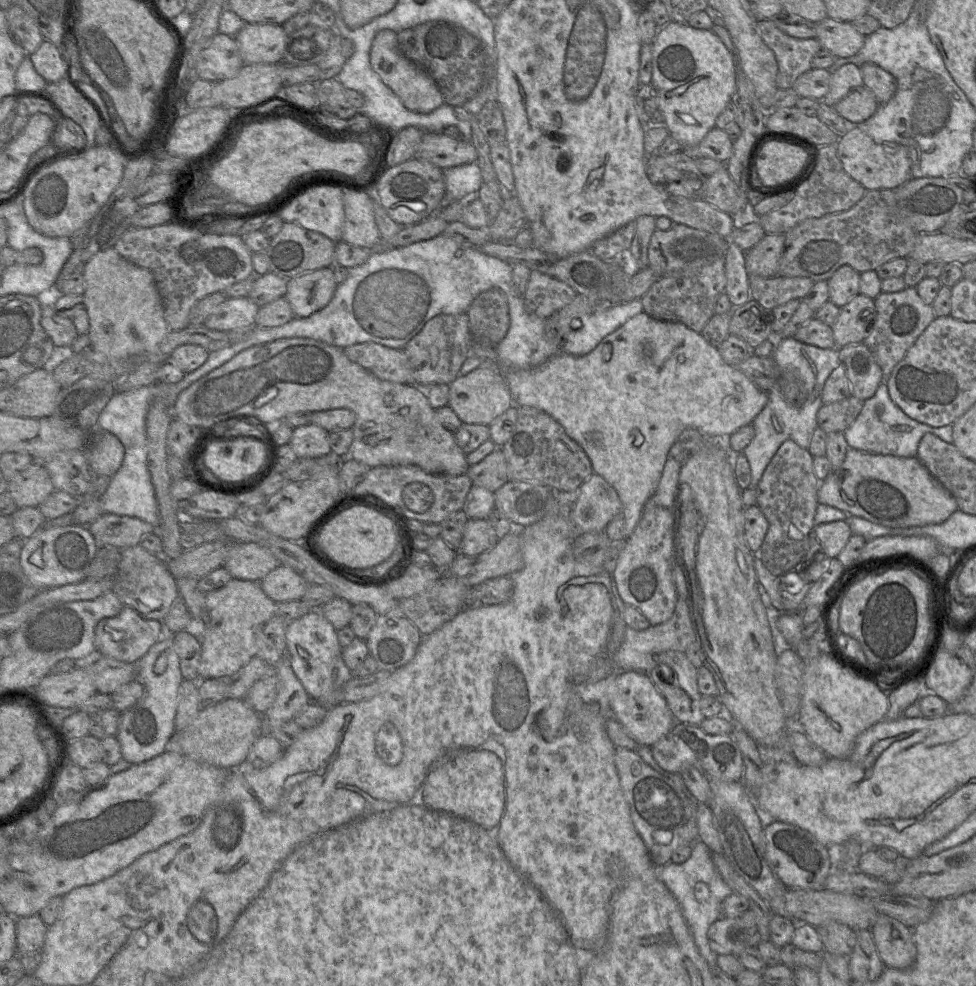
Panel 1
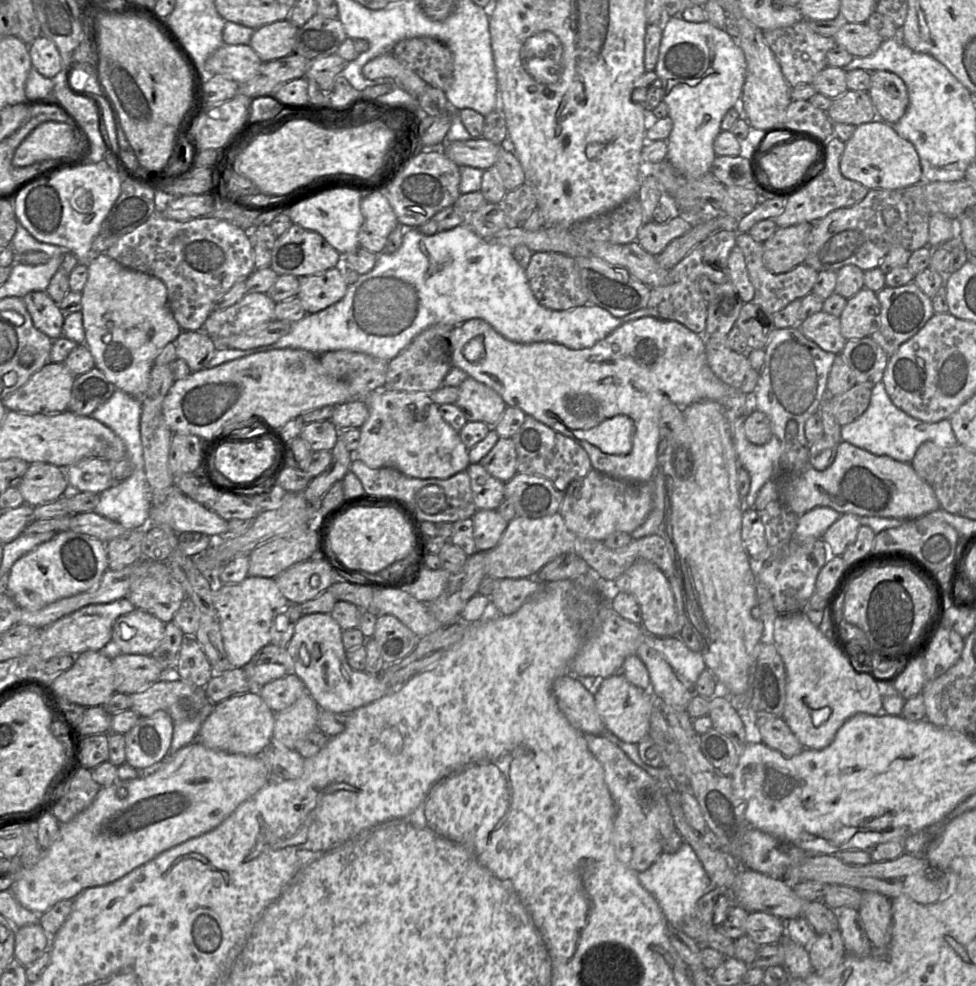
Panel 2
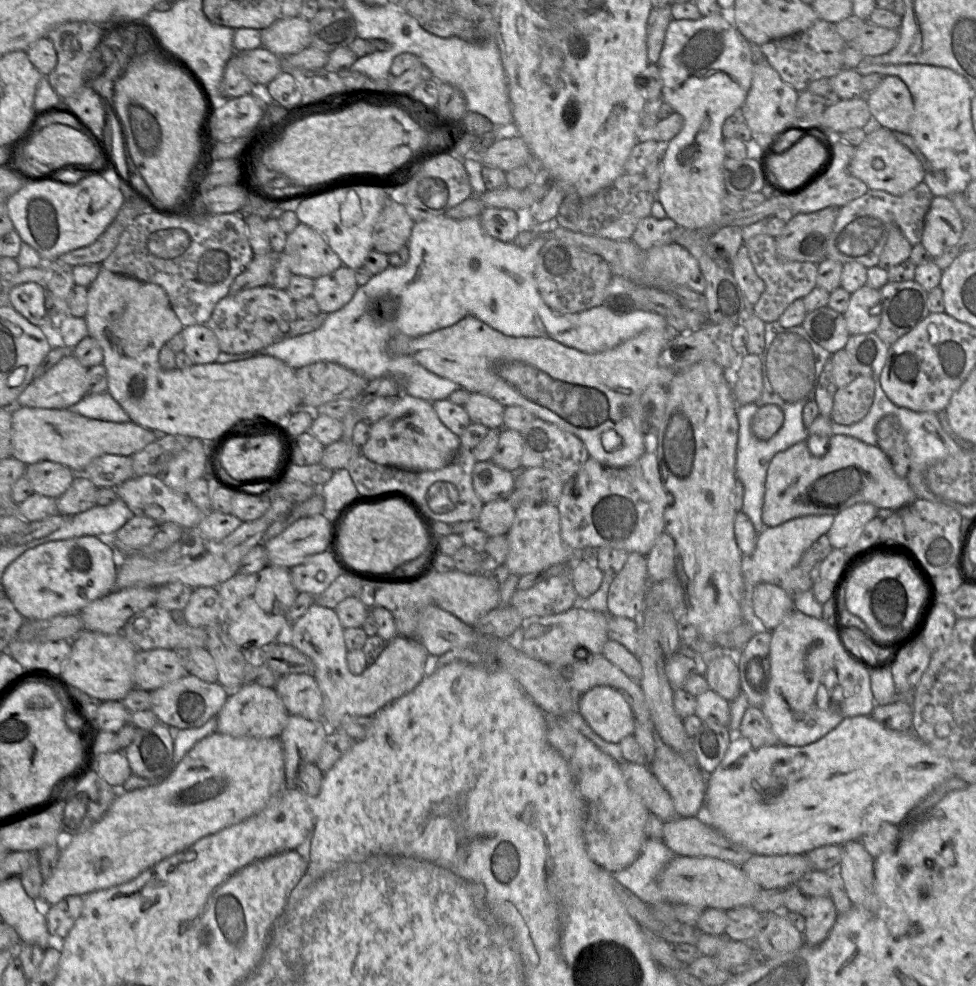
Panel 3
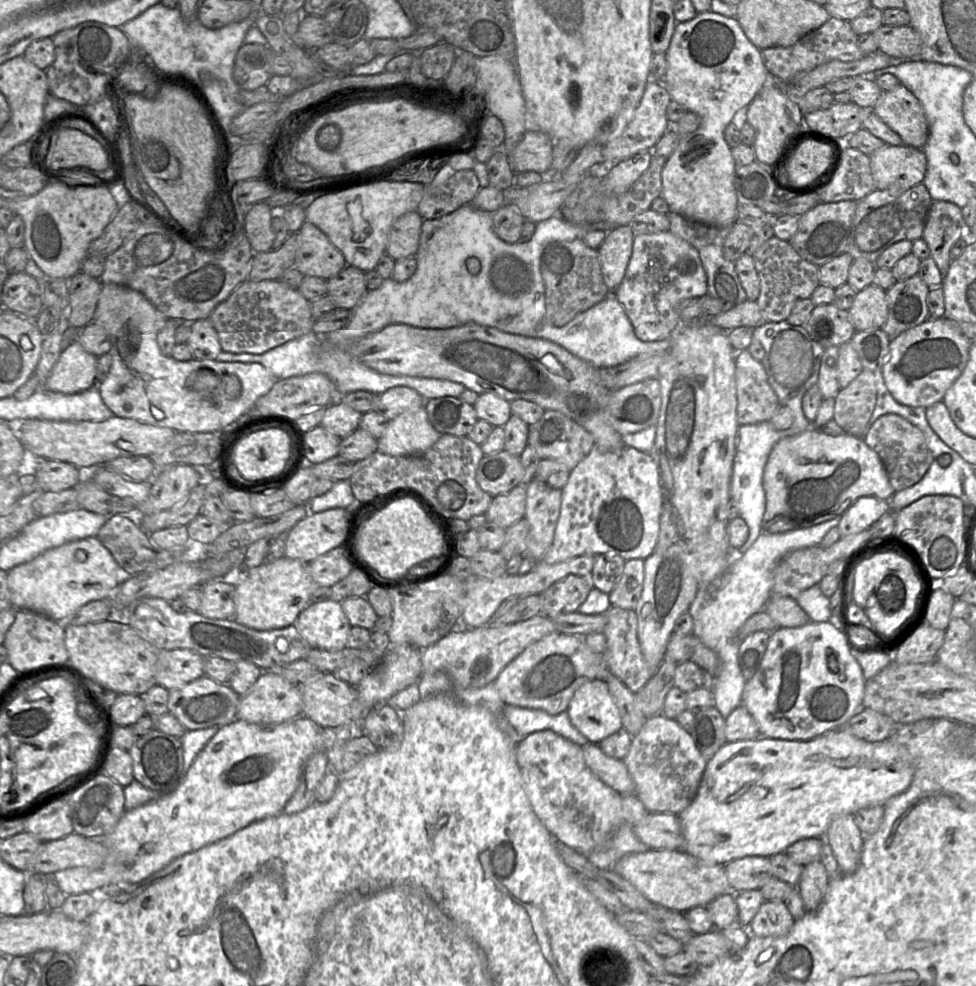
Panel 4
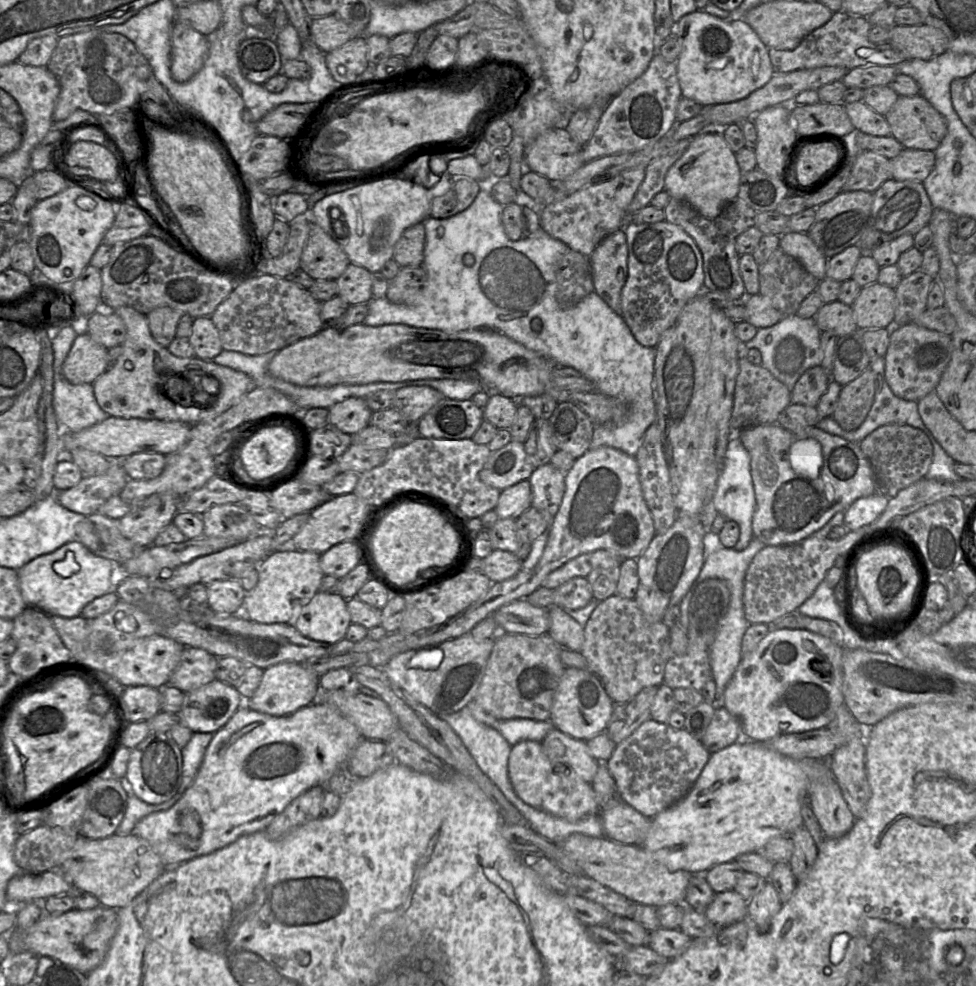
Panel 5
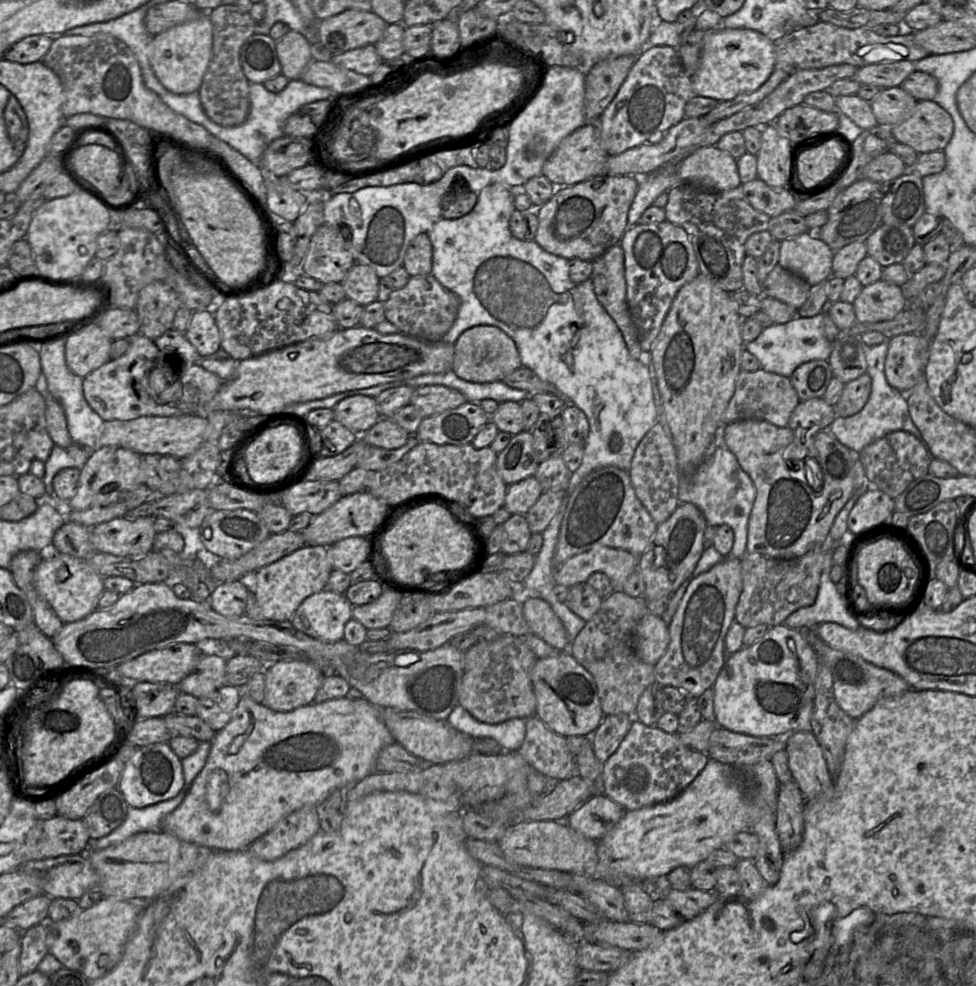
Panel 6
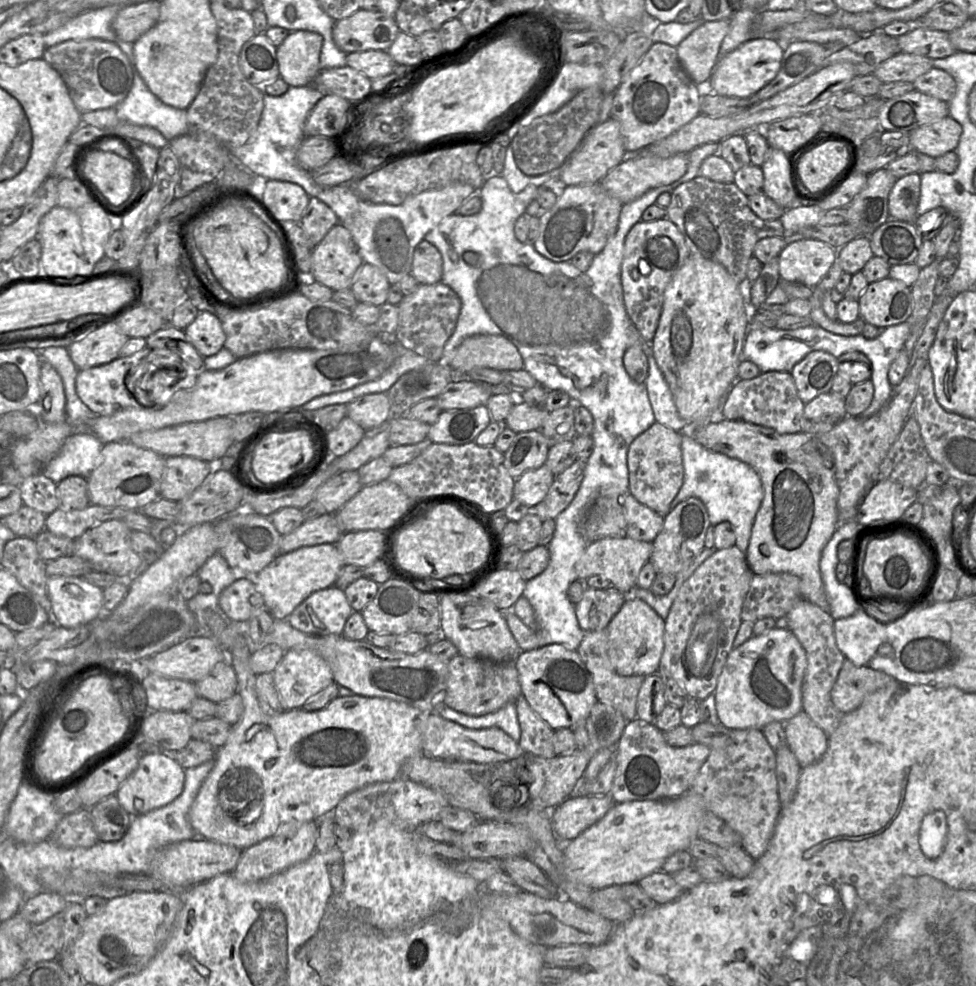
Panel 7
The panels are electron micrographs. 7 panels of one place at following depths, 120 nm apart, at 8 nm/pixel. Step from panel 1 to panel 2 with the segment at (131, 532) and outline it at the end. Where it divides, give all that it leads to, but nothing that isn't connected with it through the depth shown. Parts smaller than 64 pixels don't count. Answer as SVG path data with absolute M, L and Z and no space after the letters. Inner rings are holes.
M94 511L72 514L68 529L90 535L104 543L128 531L122 524L103 517Z

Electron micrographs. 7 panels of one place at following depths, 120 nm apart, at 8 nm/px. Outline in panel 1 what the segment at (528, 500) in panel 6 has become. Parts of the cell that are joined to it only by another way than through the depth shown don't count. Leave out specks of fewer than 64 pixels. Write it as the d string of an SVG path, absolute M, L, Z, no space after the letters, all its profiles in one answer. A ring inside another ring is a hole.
M469 519L458 554L476 556L493 548L500 539L487 519Z

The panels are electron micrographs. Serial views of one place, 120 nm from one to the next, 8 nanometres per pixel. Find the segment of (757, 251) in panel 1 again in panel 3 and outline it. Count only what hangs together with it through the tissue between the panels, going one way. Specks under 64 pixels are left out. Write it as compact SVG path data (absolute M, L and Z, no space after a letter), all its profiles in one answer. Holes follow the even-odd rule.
M832 206L793 216L782 233L774 238L778 257L817 265L826 259L827 243L841 208Z

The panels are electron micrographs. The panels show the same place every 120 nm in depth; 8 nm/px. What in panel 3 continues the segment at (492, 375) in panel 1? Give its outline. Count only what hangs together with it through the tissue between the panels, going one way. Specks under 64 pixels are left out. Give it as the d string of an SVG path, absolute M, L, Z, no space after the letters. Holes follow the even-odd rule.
M470 393L469 399L463 407L466 409L471 423L479 423L489 429L504 429L505 407L494 398L480 393Z

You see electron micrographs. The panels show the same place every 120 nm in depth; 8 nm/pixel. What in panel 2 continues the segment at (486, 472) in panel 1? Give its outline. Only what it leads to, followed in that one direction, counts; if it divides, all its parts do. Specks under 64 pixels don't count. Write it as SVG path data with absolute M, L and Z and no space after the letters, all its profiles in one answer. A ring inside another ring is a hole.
M500 438L479 462L493 477L506 483L517 474L517 452L512 438Z

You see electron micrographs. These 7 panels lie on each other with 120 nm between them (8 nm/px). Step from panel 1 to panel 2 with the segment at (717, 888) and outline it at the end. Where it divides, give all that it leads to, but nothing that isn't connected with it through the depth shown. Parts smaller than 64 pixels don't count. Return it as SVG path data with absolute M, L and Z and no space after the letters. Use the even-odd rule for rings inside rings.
M685 842L677 852L663 852L647 870L637 874L640 884L659 904L668 925L675 928L681 928L685 918L695 916L699 899L716 887L691 845Z

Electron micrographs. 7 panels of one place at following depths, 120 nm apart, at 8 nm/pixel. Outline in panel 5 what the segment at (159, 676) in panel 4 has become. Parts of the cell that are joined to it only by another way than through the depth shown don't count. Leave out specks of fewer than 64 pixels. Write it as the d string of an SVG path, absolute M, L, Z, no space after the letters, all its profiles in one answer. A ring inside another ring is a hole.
M185 647L169 685L187 693L208 684L216 679L217 662L218 658L204 649Z

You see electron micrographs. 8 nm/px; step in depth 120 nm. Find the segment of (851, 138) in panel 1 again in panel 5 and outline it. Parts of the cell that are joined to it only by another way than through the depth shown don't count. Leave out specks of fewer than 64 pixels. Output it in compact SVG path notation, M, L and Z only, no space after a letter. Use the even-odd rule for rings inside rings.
M904 148L891 159L892 179L923 182L935 165L935 153L929 150Z

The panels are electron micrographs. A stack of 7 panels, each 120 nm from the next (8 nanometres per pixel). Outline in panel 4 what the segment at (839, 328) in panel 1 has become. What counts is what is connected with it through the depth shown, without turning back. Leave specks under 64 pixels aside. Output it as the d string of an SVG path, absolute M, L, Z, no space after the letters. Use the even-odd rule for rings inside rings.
M875 285L865 287L856 293L848 313L856 332L880 329L888 317L886 291Z

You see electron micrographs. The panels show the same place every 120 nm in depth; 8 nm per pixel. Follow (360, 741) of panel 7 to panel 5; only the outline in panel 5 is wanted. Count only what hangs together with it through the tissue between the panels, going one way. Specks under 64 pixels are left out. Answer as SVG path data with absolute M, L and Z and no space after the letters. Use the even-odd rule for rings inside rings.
M312 703L292 714L280 717L254 711L243 704L232 715L228 722L213 734L213 738L207 746L199 770L193 782L186 789L182 797L171 808L163 811L153 812L143 817L135 825L130 834L135 834L146 839L160 856L167 869L178 866L197 856L209 854L233 843L243 835L266 830L273 819L299 795L314 786L326 786L329 779L338 769L346 767L346 762L349 756L362 739L364 738L361 736L356 726L344 715L342 715L335 707L328 704Z

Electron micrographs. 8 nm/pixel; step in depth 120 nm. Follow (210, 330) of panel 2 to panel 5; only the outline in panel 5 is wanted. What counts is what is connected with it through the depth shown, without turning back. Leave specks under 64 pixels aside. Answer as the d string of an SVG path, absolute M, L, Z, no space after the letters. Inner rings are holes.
M250 270L210 317L224 350L255 356L279 351L321 331L325 323L321 319L320 306L307 289L286 278Z

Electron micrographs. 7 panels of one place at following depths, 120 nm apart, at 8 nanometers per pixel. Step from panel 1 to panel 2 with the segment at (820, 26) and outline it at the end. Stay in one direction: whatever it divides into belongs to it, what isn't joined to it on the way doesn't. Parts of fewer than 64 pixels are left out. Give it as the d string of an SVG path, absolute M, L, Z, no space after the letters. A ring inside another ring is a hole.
M844 23L833 36L854 57L868 57L878 50L884 39L867 23Z

